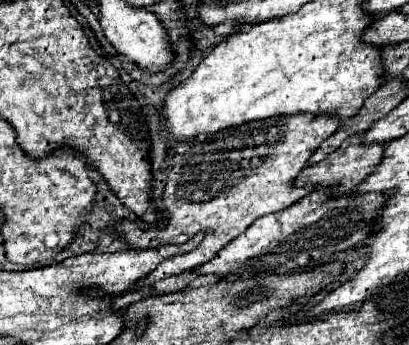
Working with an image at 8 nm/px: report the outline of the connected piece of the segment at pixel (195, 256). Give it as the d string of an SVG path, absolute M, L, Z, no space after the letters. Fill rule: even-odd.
M295 114L295 118L267 118L267 122L247 122L247 126L219 130L219 134L211 134L211 138L197 142L195 152L187 152L169 172L163 194L169 224L157 230L141 230L133 222L123 222L117 226L117 232L123 234L131 248L143 250L157 248L161 244L181 244L193 238L199 230L207 230L209 226L217 228L205 234L197 250L183 256L173 256L157 266L153 274L139 282L139 288L153 286L157 280L209 262L221 248L243 234L257 218L279 212L291 206L295 200L311 194L313 186L295 186L295 178L307 166L307 154L315 152L321 142L339 128L339 124L341 122L337 118L307 118L307 114Z

